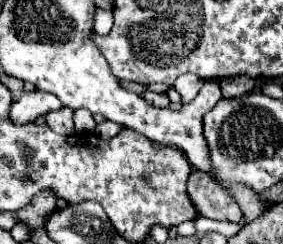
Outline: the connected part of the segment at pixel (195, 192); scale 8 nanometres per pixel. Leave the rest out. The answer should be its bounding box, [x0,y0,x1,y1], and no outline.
[188,171,242,223]

